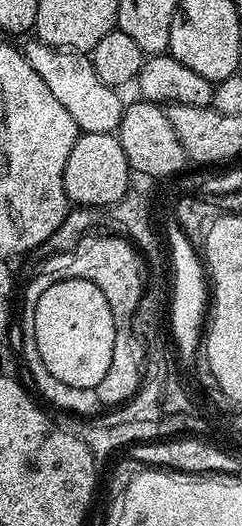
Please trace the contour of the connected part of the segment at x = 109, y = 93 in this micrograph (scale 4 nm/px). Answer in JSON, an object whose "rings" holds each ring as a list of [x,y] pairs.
{"rings":[[[31,41],[24,47],[28,65],[40,73],[44,85],[55,95],[56,101],[68,109],[72,121],[76,121],[79,132],[115,134],[122,120],[124,99],[121,99],[115,88],[104,85],[100,77],[96,77],[94,66],[89,54],[81,51],[71,51],[60,47],[49,47],[46,43]]]}

